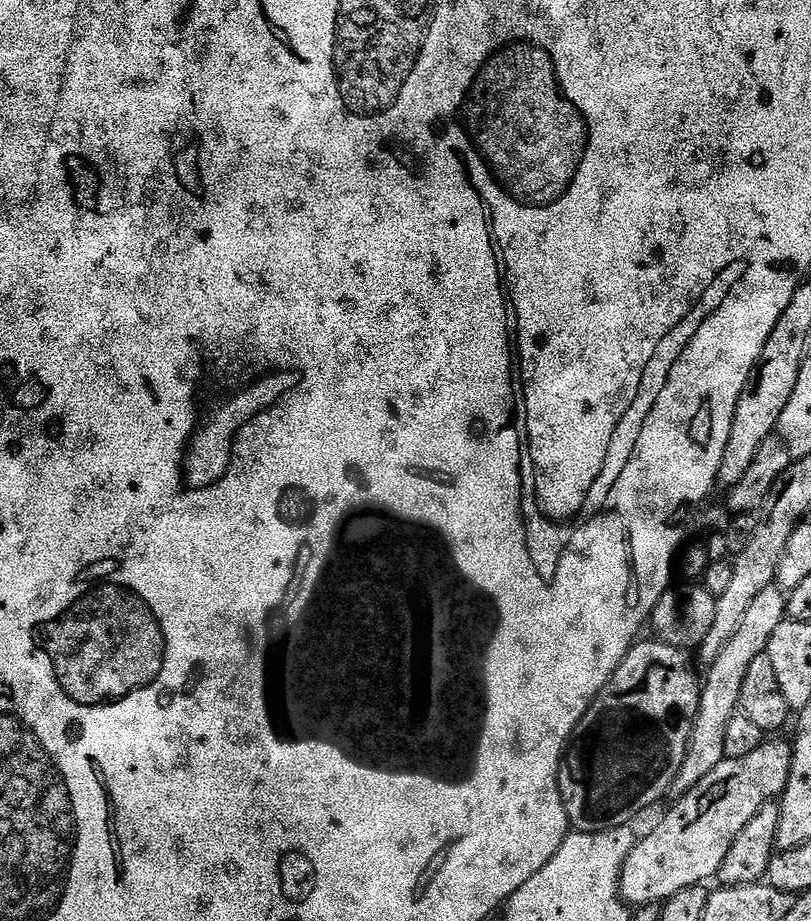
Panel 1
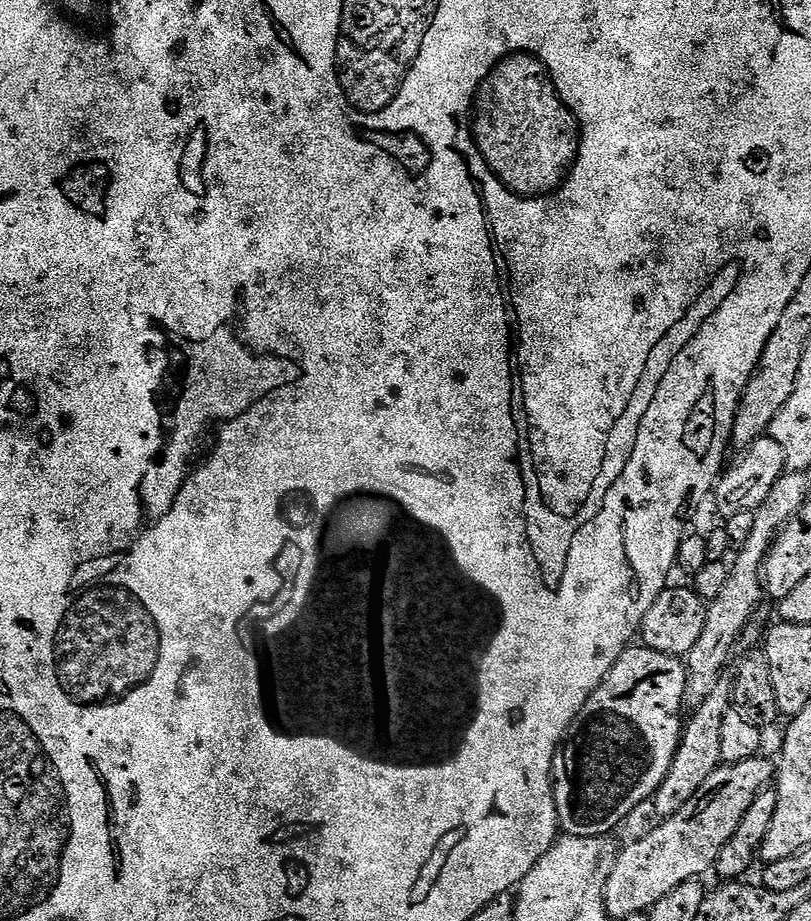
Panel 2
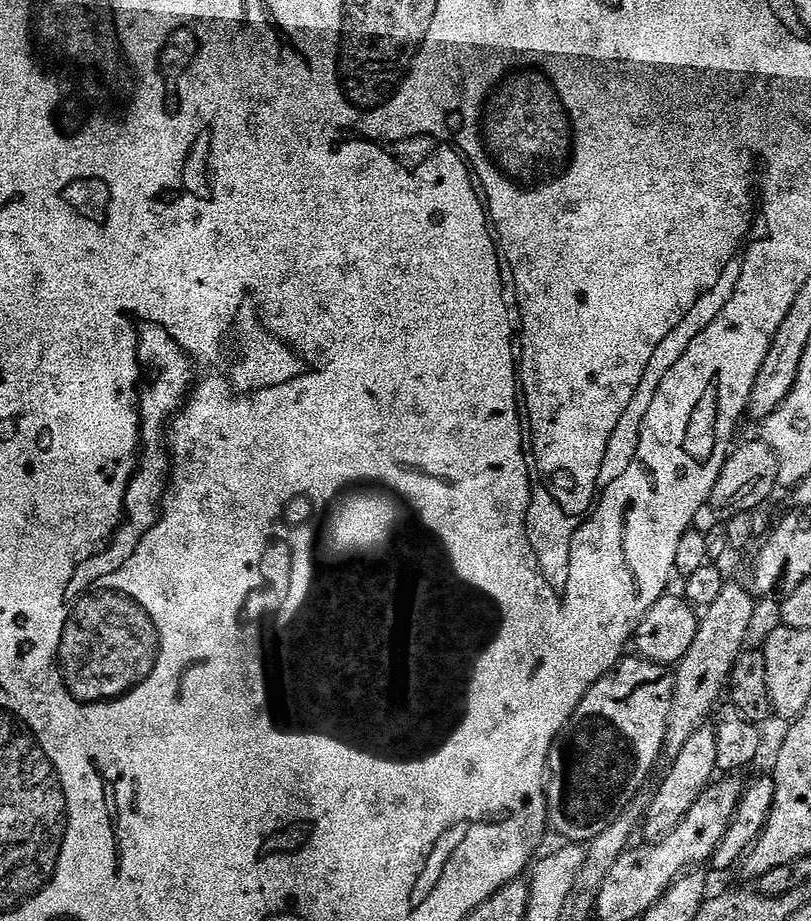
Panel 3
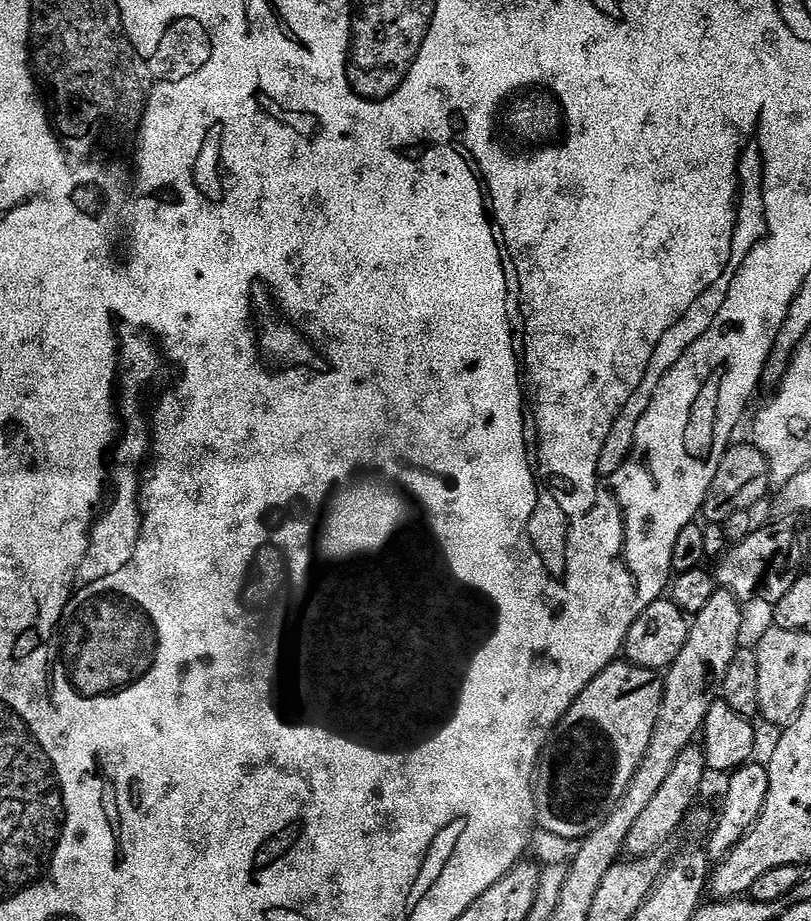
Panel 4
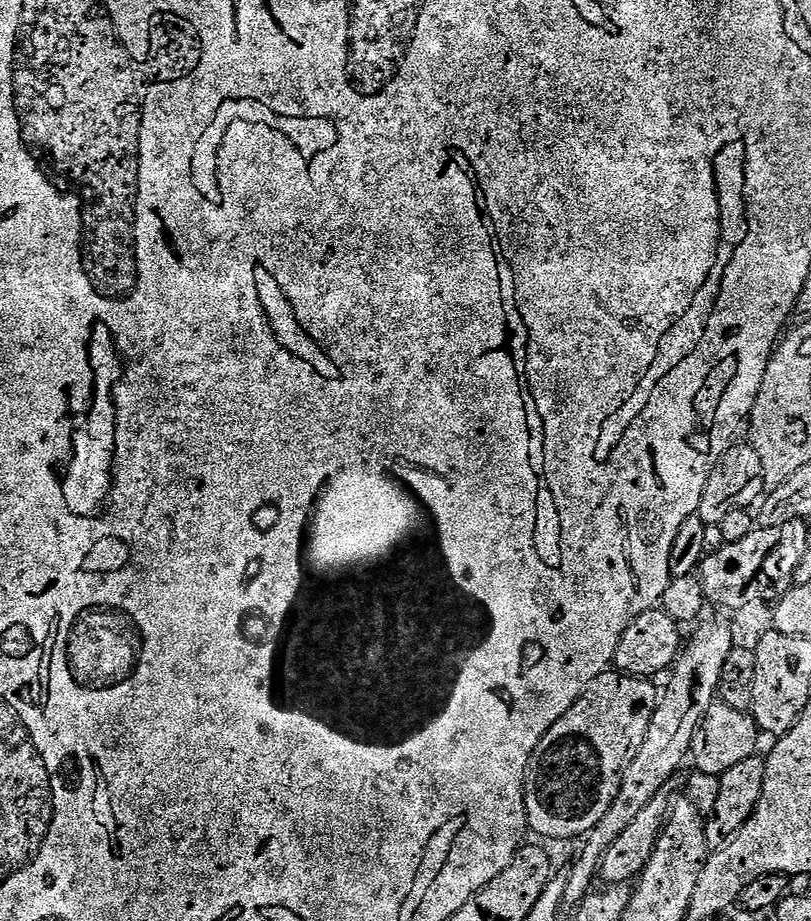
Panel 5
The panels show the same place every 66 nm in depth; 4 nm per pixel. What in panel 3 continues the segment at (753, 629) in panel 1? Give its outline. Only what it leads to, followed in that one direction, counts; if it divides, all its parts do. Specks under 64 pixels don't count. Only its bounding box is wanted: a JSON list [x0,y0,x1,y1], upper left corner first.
[642,726,717,842]

